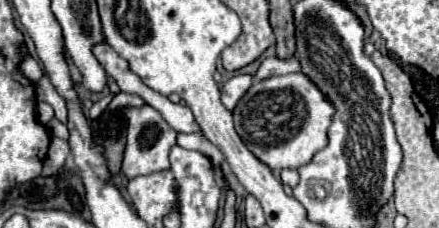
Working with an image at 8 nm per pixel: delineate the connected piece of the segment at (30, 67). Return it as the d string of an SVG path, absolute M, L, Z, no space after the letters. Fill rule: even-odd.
M22 48L22 52L26 54L26 56L24 56L24 62L20 64L20 68L22 68L24 76L26 76L26 78L30 78L32 82L38 82L38 80L42 78L42 70L40 70L38 62L28 54L28 50L26 50L26 48Z

